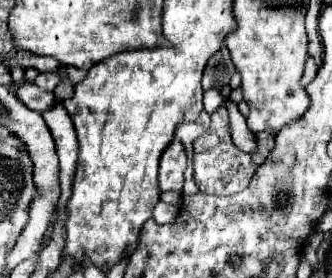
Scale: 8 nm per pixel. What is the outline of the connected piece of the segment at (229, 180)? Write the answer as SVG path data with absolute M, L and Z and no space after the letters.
M220 106L214 114L212 114L212 124L210 128L194 142L193 152L193 170L194 179L202 192L212 196L230 196L236 192L242 192L254 172L258 170L258 166L266 160L266 156L270 154L270 150L274 148L274 130L266 130L258 134L258 152L246 154L242 150L238 150L230 138L230 128L228 128L228 110L226 106Z

